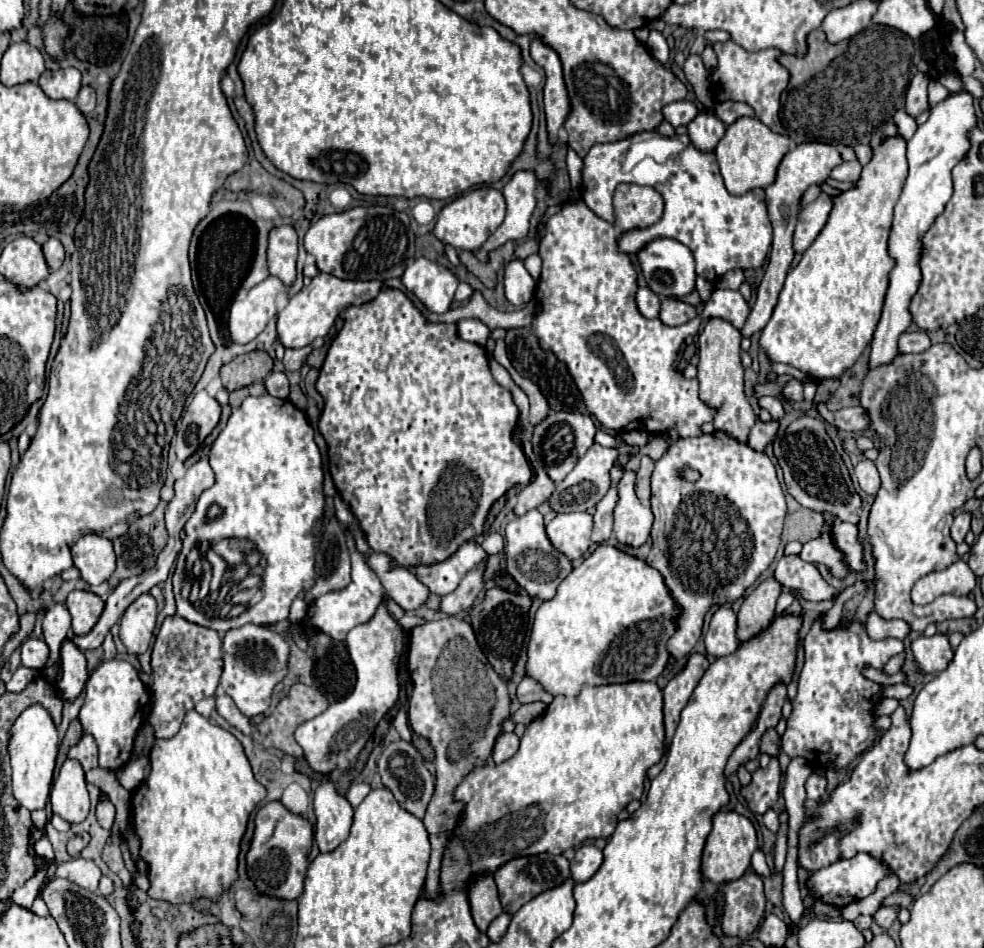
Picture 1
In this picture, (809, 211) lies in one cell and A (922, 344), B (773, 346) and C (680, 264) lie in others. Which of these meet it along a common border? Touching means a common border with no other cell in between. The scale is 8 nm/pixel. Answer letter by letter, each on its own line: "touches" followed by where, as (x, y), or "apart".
A: apart
B: touches (823, 227)
C: apart

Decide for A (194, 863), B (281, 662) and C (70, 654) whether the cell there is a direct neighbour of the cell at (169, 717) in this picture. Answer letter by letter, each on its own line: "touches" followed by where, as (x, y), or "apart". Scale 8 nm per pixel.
A: touches (179, 728)
B: touches (221, 661)
C: apart

